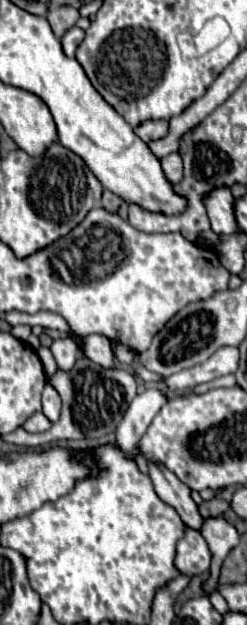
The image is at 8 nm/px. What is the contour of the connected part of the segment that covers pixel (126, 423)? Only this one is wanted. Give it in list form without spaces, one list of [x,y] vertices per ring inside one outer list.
[[[146,389],[144,393],[134,397],[120,425],[116,427],[116,445],[126,453],[132,453],[142,471],[146,471],[146,457],[140,455],[138,441],[146,433],[150,421],[154,419],[154,415],[160,411],[164,403],[166,403],[166,397],[162,391]]]

